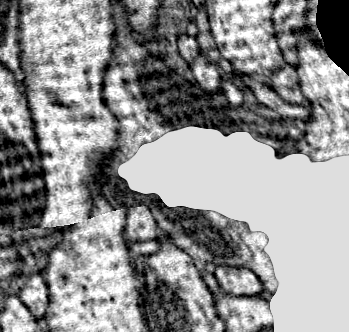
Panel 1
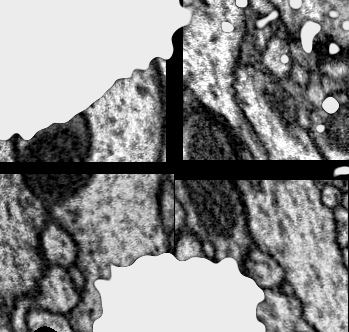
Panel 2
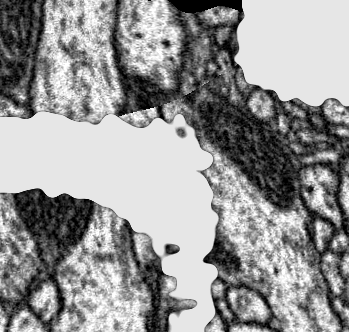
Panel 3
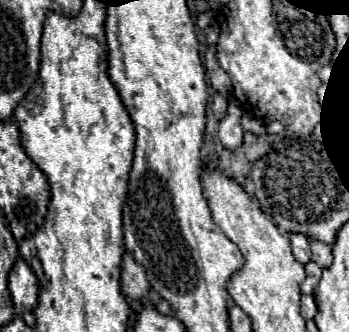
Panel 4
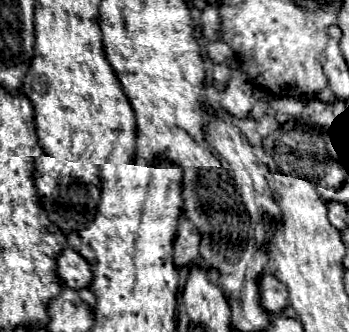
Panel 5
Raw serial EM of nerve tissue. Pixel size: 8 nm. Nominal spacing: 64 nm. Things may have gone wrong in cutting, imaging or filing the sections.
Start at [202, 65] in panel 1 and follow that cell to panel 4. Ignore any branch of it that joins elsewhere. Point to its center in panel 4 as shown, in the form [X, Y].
[231, 133]

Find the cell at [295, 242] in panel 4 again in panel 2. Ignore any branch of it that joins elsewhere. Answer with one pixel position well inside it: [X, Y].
[331, 195]

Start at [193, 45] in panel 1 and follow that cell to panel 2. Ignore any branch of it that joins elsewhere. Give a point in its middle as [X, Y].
[263, 34]

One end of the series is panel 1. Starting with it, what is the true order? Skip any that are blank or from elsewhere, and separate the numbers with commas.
1, 3, 2, 5, 4

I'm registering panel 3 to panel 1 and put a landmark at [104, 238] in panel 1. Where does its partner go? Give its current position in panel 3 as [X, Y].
[112, 254]

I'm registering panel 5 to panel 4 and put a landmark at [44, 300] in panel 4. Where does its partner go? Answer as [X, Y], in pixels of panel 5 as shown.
[100, 276]

